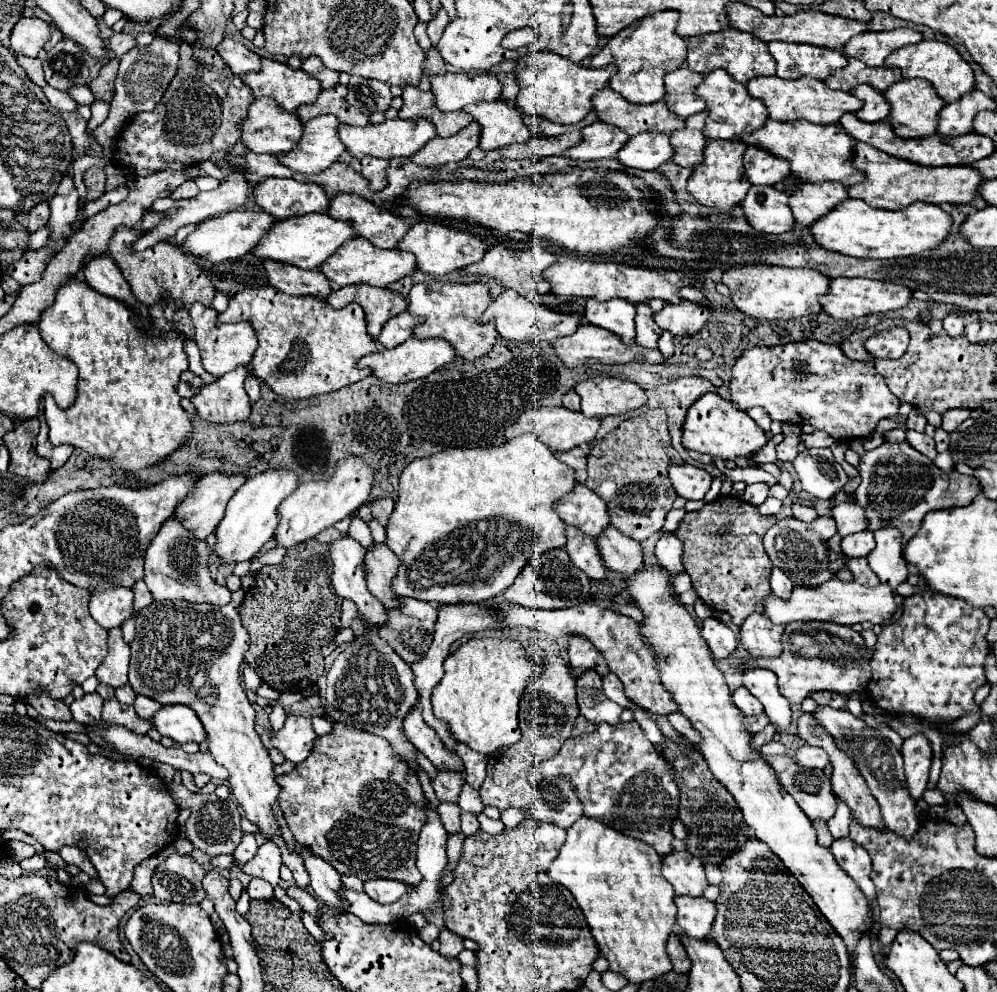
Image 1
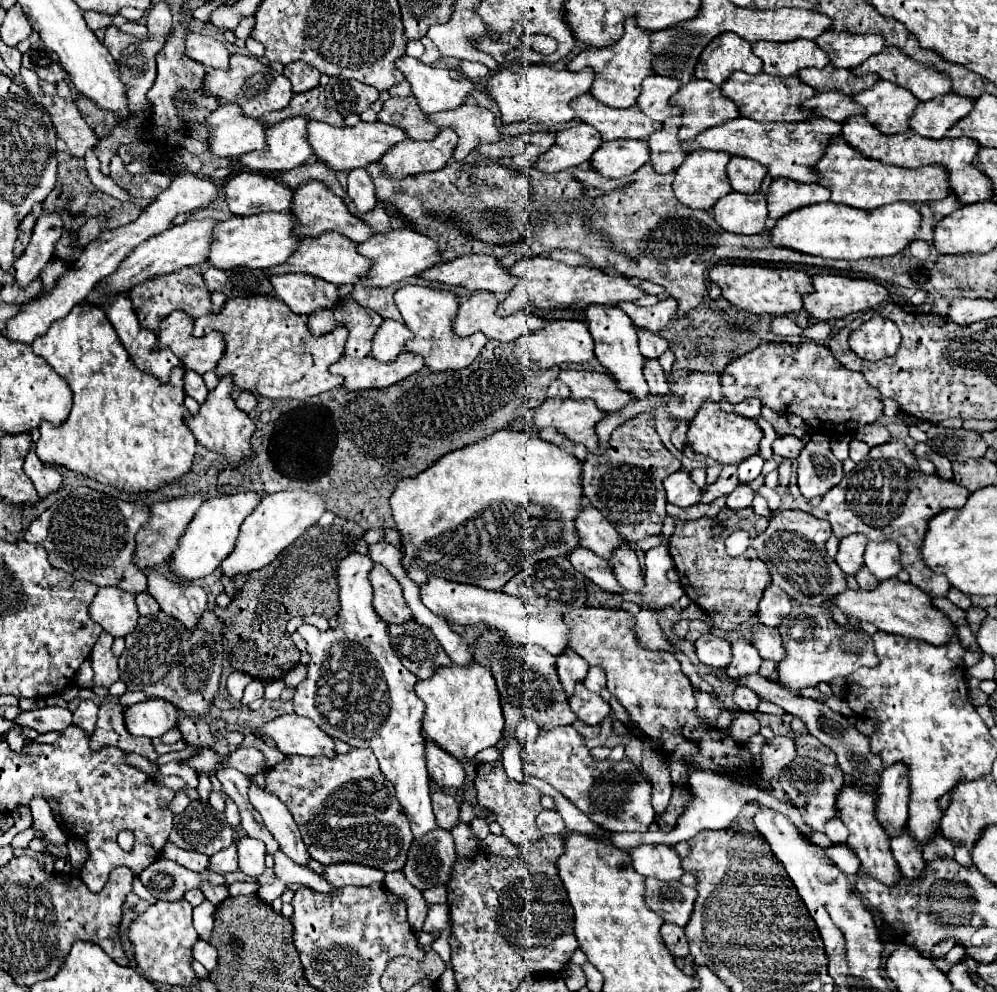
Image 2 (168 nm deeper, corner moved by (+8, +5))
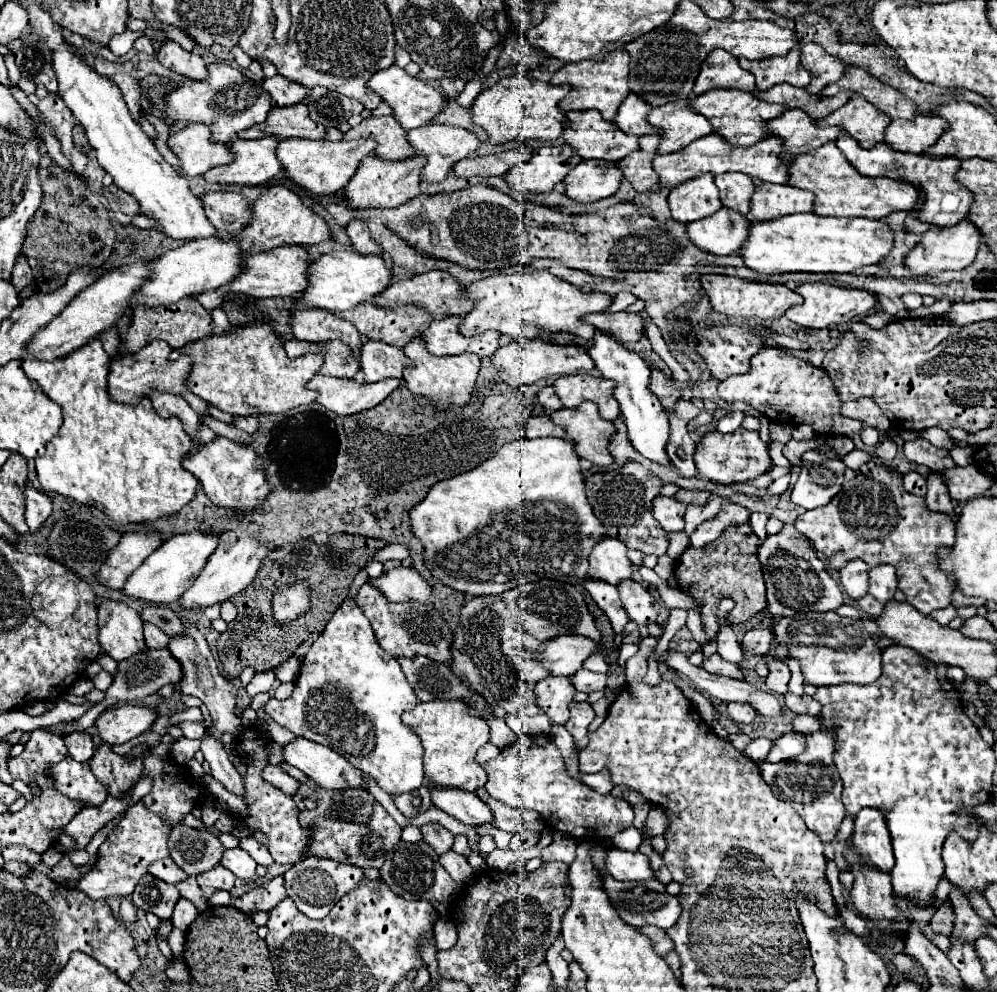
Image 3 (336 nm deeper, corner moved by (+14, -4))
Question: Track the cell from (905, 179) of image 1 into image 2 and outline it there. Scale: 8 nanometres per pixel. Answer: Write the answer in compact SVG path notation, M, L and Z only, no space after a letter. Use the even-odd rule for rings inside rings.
M842 135L830 139L824 159L816 163L820 171L820 185L828 187L832 193L834 203L846 203L858 209L876 209L896 201L910 201L910 203L930 203L936 199L946 199L950 191L950 173L940 165L926 165L918 169L904 169L896 165L886 165L882 161L870 159L850 147Z

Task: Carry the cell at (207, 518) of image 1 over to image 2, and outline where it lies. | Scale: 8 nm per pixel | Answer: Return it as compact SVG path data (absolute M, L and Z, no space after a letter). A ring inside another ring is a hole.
M194 493L194 495L184 495L184 497L170 499L170 501L154 503L150 507L152 519L140 529L140 535L136 535L136 561L138 561L138 567L146 569L146 567L156 567L156 565L164 563L176 551L176 547L180 543L180 537L184 535L186 527L194 519L200 505L206 503L206 501L208 501L208 497L204 493Z

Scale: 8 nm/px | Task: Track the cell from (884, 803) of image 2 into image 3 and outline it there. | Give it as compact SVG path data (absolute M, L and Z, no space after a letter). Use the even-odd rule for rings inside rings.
M870 808L860 810L854 820L854 834L850 842L854 852L860 856L860 864L880 872L890 872L894 868L890 834L886 832L882 812L874 812Z

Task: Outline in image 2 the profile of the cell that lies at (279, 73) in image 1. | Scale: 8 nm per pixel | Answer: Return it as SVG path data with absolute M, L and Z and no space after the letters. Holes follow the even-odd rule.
M232 55L228 71L210 69L204 79L204 91L208 91L208 95L218 95L224 101L238 103L248 117L256 119L260 119L268 111L288 107L290 99L294 97L292 83L282 73L276 73L272 67L250 55Z

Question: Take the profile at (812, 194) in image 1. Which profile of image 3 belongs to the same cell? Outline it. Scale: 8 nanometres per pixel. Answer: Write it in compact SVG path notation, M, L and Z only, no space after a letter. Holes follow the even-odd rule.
M762 184L750 200L750 216L754 220L774 220L786 214L812 212L814 194L786 184Z

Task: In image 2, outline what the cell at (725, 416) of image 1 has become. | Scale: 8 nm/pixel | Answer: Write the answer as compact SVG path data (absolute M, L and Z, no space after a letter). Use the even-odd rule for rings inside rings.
M704 401L702 407L698 409L696 417L690 421L688 425L688 431L686 431L686 437L688 437L688 445L700 453L700 455L706 455L722 465L738 465L742 463L746 457L758 453L758 443L760 439L764 437L762 429L756 425L756 421L752 419L744 419L740 415L734 415L734 413L728 413L724 409L720 409L720 405L716 401Z

